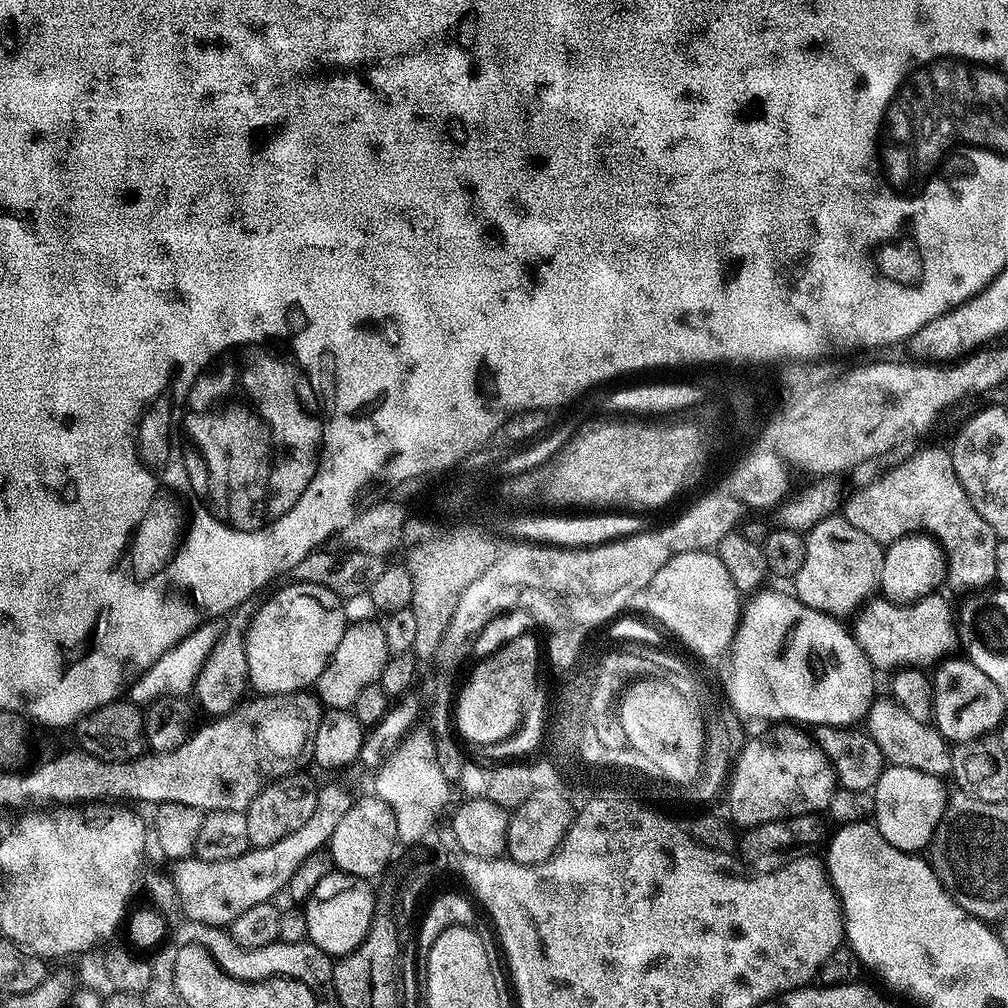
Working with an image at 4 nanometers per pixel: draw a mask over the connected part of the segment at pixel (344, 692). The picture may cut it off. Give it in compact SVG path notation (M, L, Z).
M373 618L371 620L358 620L349 623L342 634L342 642L338 642L338 647L335 648L334 654L328 660L326 670L322 670L322 674L316 679L314 692L321 705L323 705L325 709L351 709L358 694L361 693L366 686L369 686L369 684L379 681L389 655L390 653L386 646L386 630L379 619Z

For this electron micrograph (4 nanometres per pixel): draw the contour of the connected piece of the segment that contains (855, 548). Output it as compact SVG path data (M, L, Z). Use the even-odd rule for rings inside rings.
M843 515L828 516L807 533L806 562L794 577L794 595L806 606L828 616L851 617L859 613L869 597L879 589L883 557L884 548L874 542L874 538L850 526Z

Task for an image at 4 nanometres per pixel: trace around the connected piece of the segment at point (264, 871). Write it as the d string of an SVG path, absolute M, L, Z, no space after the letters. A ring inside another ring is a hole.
M336 784L317 787L314 814L310 814L310 819L298 826L294 834L286 834L282 842L274 842L274 846L265 848L249 847L238 858L226 858L222 862L206 862L195 858L175 861L171 865L170 881L178 908L180 904L185 912L183 915L189 920L224 928L232 924L238 914L250 910L250 906L275 901L275 896L283 893L290 878L294 878L294 870L298 870L298 866L302 866L310 854L321 851L331 841L334 829L338 822L342 822L346 810L350 810L353 799L353 793Z

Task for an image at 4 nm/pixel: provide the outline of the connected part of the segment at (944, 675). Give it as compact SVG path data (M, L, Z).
M948 658L935 669L931 677L932 697L934 698L934 727L945 741L953 745L967 740L979 740L995 733L1005 723L1004 708L1006 701L1002 698L1002 690L978 670L966 658Z

